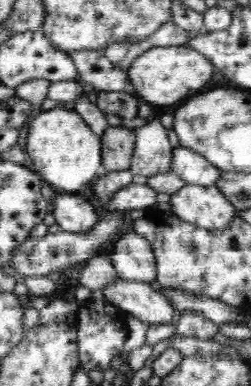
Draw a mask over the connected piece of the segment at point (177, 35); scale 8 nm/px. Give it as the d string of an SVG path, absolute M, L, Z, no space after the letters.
M174 22L165 23L145 39L131 44L127 54L122 58L122 65L131 65L135 58L152 47L183 46L187 45L189 39L191 38L185 29L181 29Z

